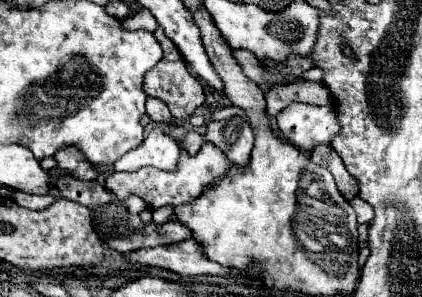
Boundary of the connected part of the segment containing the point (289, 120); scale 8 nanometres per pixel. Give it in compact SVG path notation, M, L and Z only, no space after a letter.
M293 102L279 114L281 134L303 150L315 144L331 144L339 134L337 114L331 106L311 106Z

